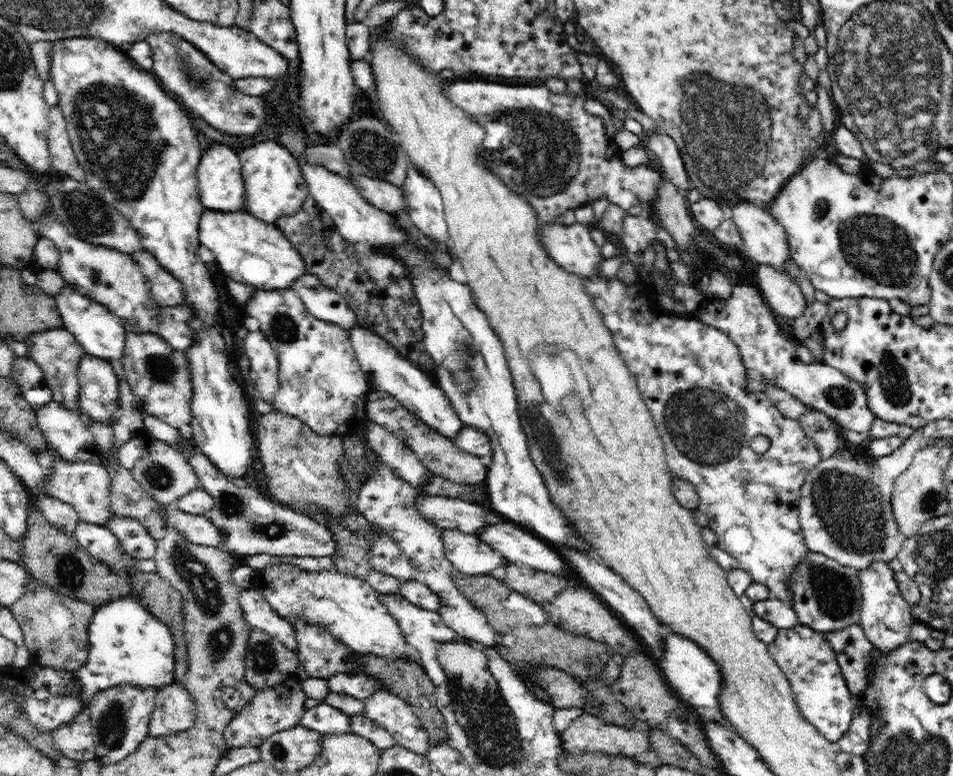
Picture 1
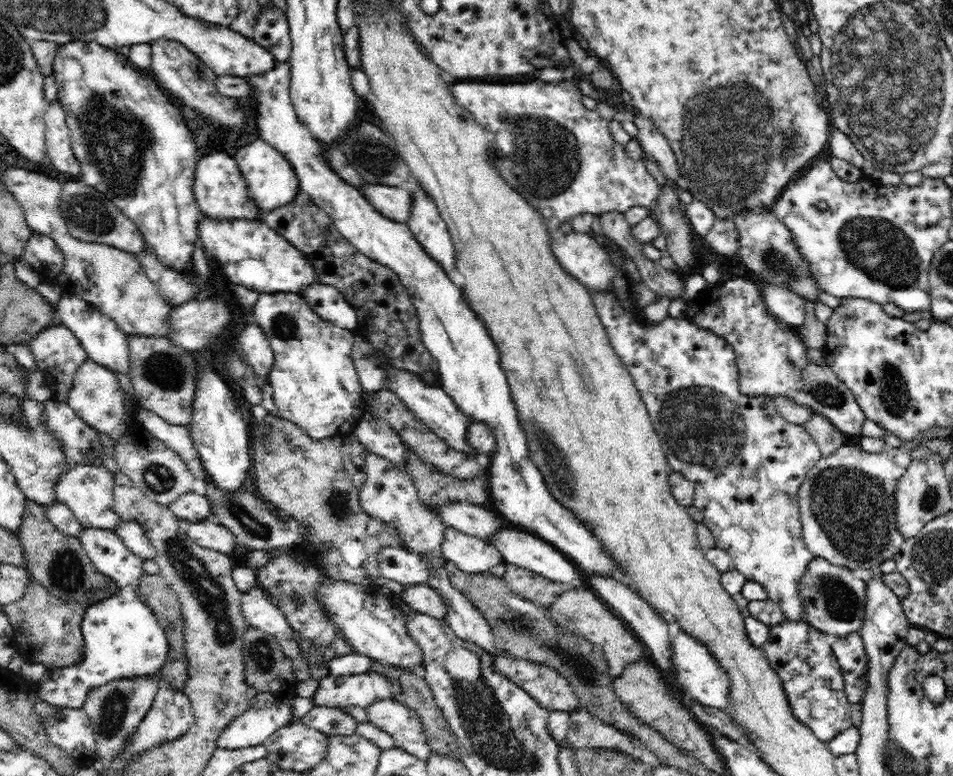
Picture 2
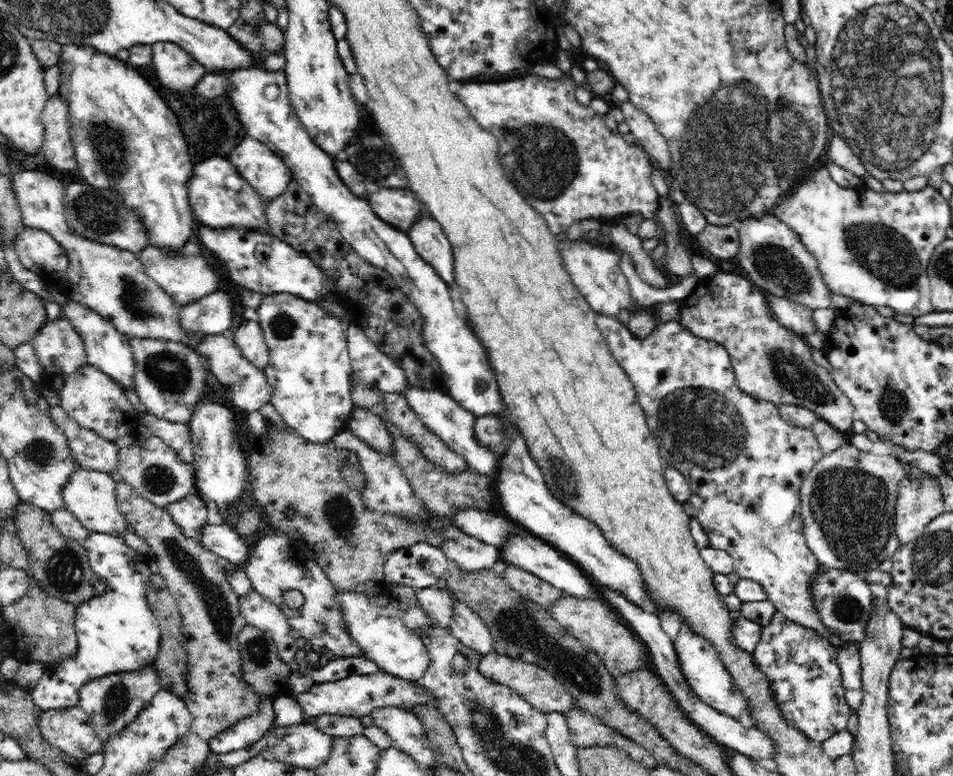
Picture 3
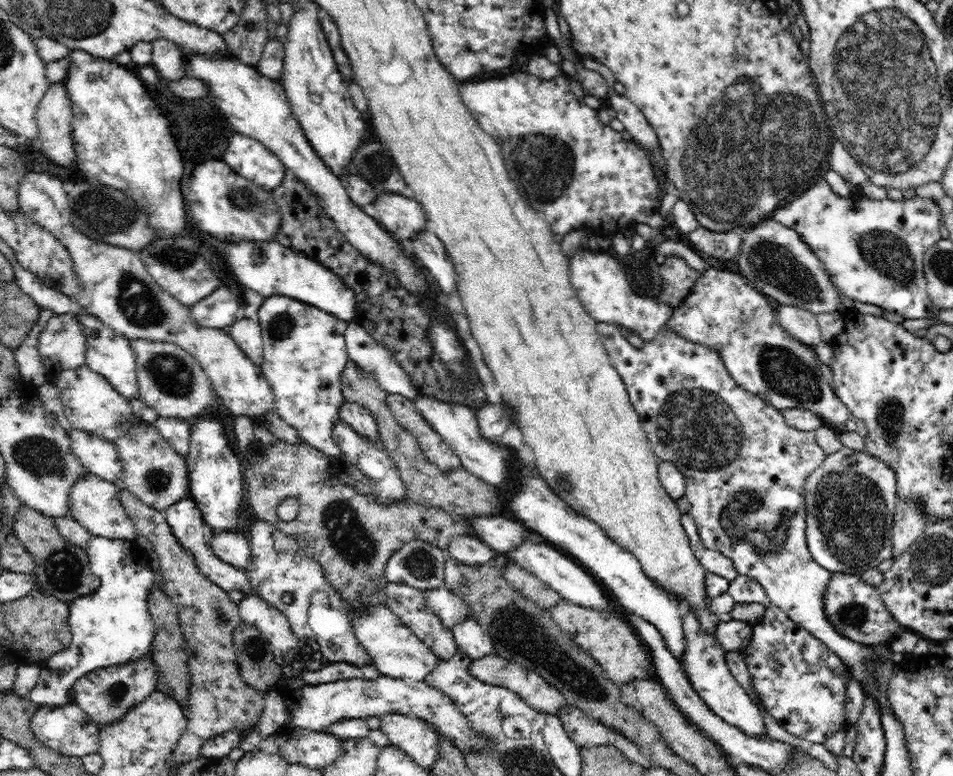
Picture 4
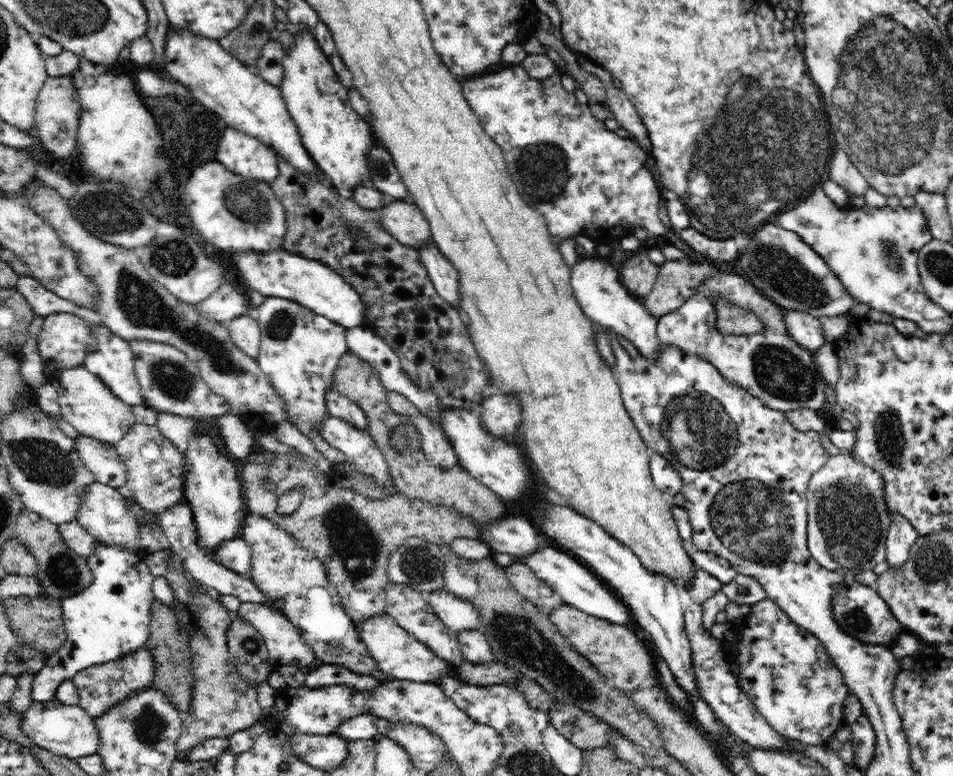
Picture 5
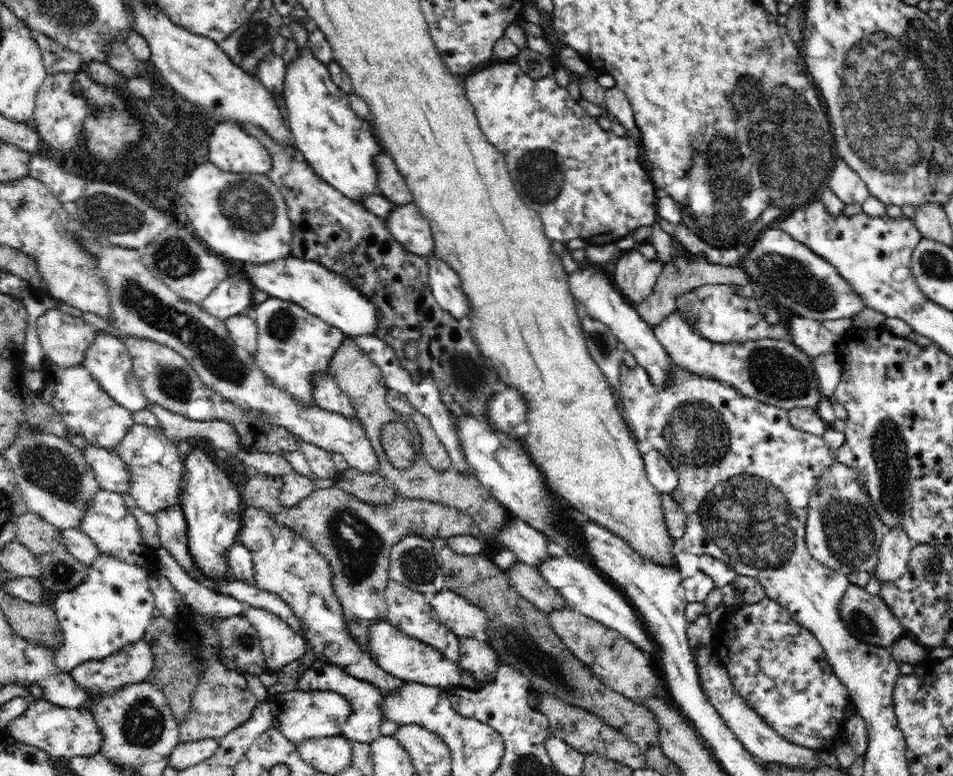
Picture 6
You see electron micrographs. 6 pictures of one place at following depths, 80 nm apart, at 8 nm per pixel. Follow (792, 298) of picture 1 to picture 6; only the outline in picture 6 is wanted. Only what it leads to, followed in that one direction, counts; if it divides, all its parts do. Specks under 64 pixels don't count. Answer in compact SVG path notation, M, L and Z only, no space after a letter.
M794 314L788 320L788 329L792 343L812 359L820 354L835 353L839 344L840 336L826 329L819 320Z

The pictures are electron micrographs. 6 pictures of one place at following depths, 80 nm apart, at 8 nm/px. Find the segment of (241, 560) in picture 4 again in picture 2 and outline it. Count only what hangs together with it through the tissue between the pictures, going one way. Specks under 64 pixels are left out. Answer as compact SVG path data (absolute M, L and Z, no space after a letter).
M207 519L200 522L183 523L187 536L199 546L215 549L216 552L226 553L230 557L238 554L239 547L234 541L234 534L220 523L212 523Z

